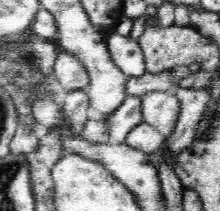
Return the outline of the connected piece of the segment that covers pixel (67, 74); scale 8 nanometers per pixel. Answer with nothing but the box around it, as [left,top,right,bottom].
[53,48,89,91]

